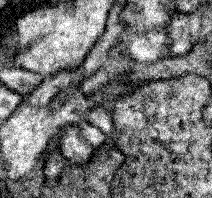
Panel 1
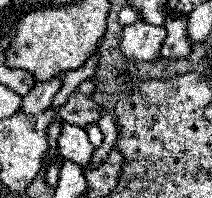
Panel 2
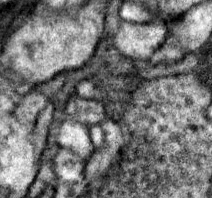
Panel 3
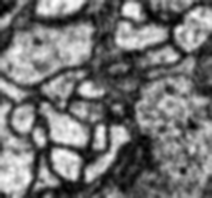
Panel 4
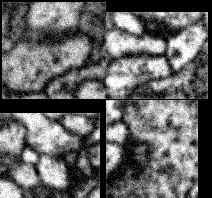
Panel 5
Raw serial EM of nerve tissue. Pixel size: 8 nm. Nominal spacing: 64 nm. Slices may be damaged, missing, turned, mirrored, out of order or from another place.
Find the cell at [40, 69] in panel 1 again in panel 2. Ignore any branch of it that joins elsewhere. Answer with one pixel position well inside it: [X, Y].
[50, 42]

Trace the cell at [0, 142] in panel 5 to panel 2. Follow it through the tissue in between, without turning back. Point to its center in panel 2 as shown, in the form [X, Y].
[40, 99]

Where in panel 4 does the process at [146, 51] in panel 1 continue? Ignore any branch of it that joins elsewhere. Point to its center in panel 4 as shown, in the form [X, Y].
[132, 39]

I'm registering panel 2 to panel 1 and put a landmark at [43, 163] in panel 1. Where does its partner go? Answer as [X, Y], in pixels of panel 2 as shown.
[43, 163]

